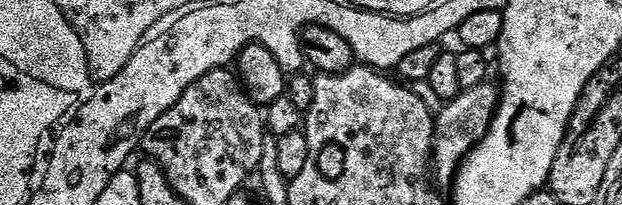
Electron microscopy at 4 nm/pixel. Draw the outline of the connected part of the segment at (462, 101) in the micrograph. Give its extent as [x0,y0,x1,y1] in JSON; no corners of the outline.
[433,81,501,187]

